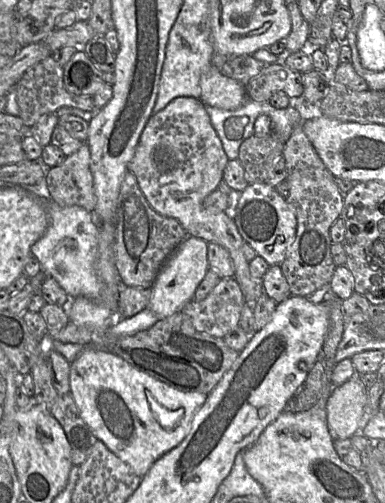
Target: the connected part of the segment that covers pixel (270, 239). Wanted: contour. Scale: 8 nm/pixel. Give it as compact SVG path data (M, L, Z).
M266 182L249 183L233 200L230 214L242 236L256 253L270 266L280 265L295 239L297 218L295 211L274 187Z

